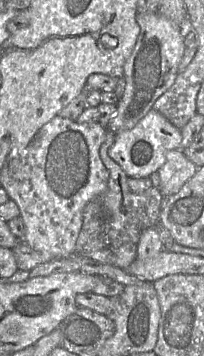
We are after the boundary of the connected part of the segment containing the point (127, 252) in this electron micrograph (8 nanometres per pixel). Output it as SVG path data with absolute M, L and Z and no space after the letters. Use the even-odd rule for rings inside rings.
M107 130L106 140L100 147L100 158L109 171L105 193L89 201L82 212L83 223L79 232L74 256L126 270L137 257L137 247L142 232L159 222L163 195L158 187L134 194L128 187L128 176L109 156L116 135Z

